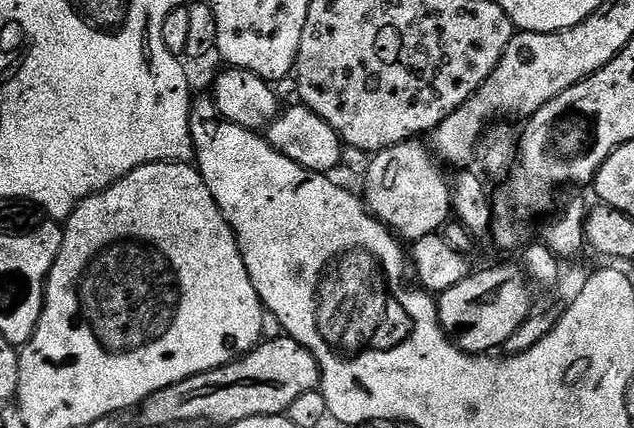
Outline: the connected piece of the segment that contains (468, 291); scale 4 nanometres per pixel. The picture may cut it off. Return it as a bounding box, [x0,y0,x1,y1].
[437,265,530,354]

